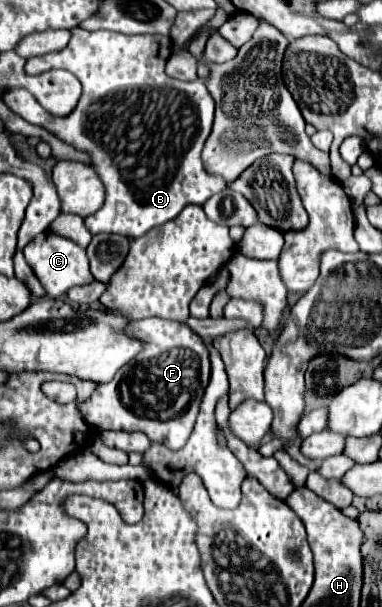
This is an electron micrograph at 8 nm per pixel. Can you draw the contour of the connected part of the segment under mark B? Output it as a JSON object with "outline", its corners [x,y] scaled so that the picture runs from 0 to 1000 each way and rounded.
{"outline":[[[191,46],[191,59],[170,82],[123,87],[76,96],[65,115],[76,122],[102,122],[139,112],[165,112],[196,122],[217,138],[217,158],[202,178],[181,188],[181,224],[202,224],[202,247],[238,254],[243,273],[254,273],[249,280],[275,306],[270,343],[223,359],[223,372],[238,386],[280,382],[364,392],[395,376],[463,359],[484,339],[537,336],[537,329],[594,306],[579,290],[537,283],[526,267],[526,247],[558,208],[558,161],[542,152],[537,135],[526,129],[510,135],[442,129],[427,119],[432,102],[395,102],[395,82],[380,82],[380,59]]]}

